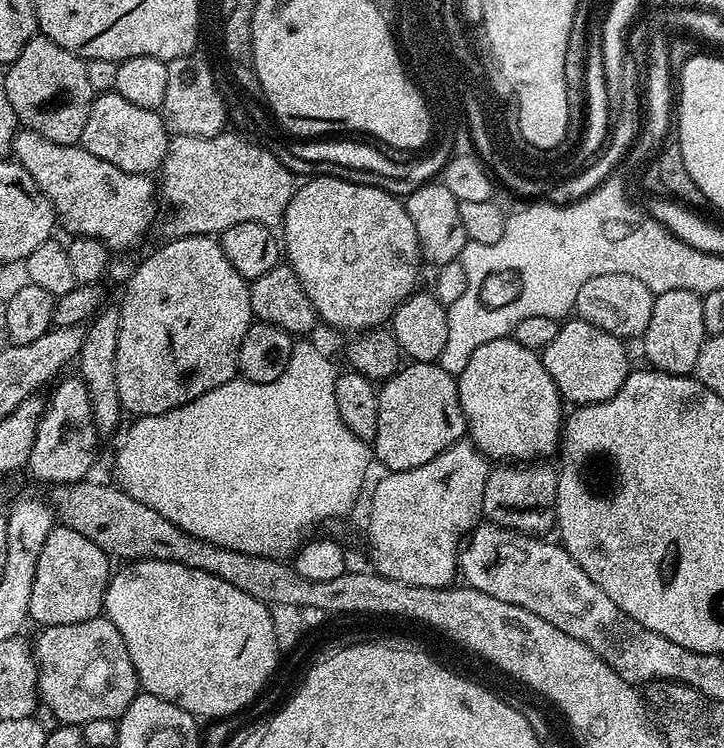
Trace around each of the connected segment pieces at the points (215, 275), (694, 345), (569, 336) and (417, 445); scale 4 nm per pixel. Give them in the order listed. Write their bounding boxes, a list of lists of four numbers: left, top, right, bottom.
[[116,236,254,418],[642,290,706,376],[542,318,630,405],[374,362,466,472]]

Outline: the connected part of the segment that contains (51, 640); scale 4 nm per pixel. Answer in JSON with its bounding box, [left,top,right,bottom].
[34,614,141,726]

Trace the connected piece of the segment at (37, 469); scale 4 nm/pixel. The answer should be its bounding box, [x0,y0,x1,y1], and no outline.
[26,375,98,486]

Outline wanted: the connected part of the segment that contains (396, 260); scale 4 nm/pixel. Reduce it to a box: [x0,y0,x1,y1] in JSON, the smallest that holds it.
[282,176,422,334]

